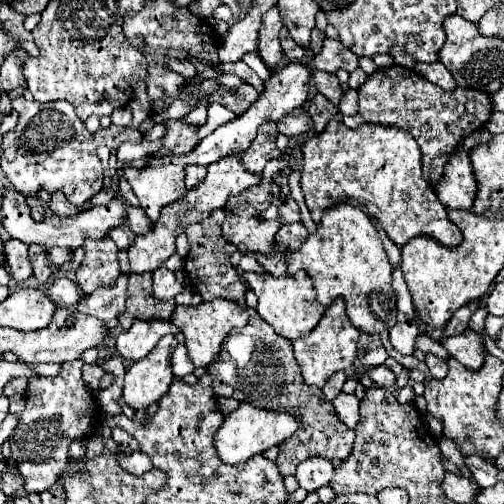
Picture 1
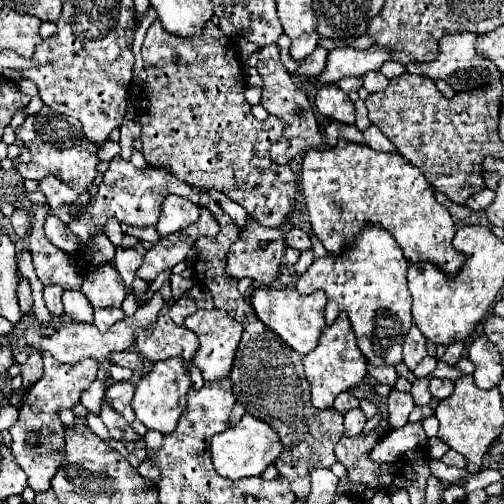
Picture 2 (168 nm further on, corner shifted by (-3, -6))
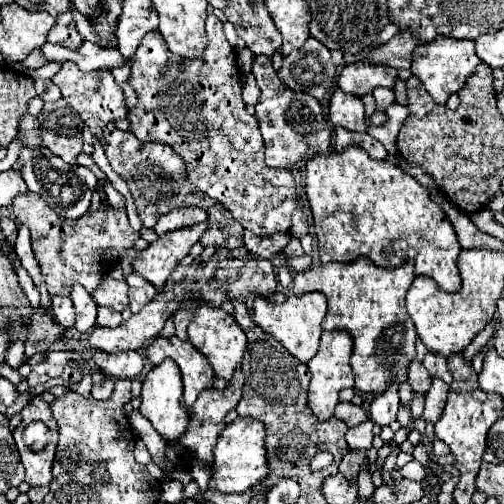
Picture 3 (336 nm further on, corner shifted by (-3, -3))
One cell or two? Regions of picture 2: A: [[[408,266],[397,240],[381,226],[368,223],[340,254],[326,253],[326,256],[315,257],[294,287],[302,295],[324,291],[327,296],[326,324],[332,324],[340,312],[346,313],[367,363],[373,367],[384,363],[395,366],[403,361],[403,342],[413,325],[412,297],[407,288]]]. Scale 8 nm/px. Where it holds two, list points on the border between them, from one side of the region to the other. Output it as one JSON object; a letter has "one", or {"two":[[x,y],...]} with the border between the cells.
{"A":"one"}

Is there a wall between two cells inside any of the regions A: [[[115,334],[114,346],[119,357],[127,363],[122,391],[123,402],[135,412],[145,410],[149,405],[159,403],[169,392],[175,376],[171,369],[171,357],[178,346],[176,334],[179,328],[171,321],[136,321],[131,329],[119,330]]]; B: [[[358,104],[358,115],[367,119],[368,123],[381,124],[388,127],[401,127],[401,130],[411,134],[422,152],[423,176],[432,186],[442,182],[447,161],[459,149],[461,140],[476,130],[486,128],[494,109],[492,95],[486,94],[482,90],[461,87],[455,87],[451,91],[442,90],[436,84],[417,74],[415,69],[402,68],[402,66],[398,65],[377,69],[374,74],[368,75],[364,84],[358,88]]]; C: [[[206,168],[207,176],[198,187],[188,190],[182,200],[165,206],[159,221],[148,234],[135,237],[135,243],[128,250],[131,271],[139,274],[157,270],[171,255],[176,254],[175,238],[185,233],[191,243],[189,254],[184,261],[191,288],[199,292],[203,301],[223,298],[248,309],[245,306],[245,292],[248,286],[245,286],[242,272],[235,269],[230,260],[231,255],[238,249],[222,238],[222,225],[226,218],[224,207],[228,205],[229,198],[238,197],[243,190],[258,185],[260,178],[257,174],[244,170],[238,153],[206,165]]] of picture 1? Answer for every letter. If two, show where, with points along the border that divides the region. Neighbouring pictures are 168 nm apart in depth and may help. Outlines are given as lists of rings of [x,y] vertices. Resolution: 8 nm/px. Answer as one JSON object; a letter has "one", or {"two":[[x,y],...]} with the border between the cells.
{"A":{"two":[[174,335],[165,335],[145,357],[127,364]]},"B":"one","C":{"two":[[223,209],[217,208],[210,215],[205,216],[196,223],[192,223],[184,232]]}}

